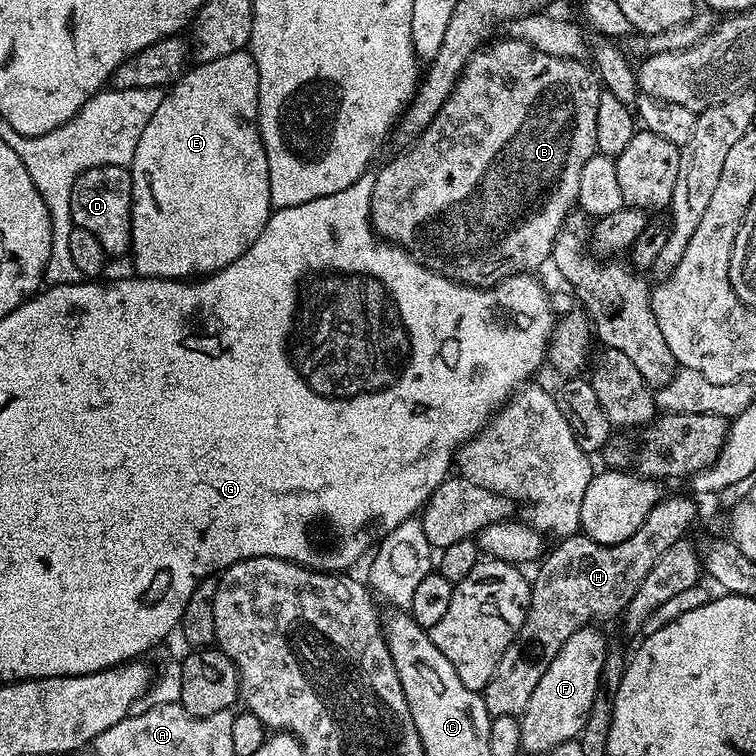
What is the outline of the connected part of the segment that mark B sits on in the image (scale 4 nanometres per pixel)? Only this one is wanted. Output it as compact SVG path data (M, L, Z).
M502 38L497 44L489 43L481 47L464 64L456 84L446 102L434 114L434 118L424 127L419 137L397 160L392 160L384 169L376 172L376 181L371 185L374 194L370 198L370 215L372 227L381 240L389 244L398 244L412 255L419 264L455 280L458 284L468 284L471 288L491 288L507 278L521 274L532 274L540 263L547 261L552 254L556 235L566 227L568 215L577 207L578 178L582 176L582 166L591 156L597 155L596 123L598 122L598 98L602 85L597 73L579 60L563 60L562 57L551 57L542 50L535 49L522 40Z

